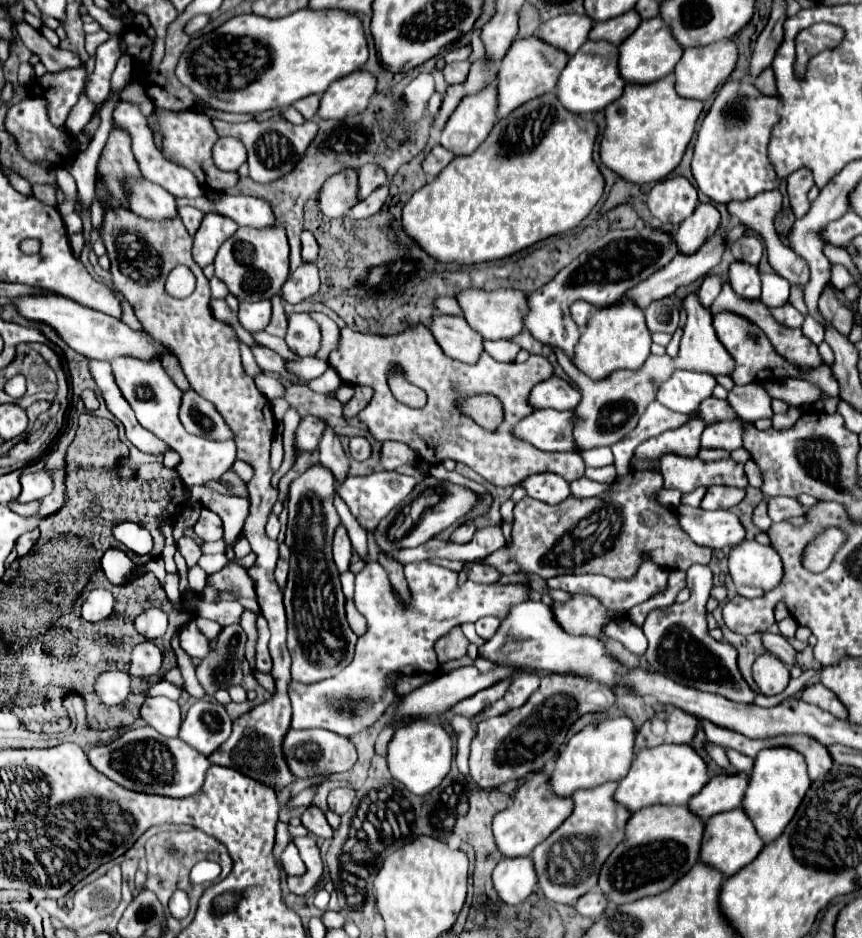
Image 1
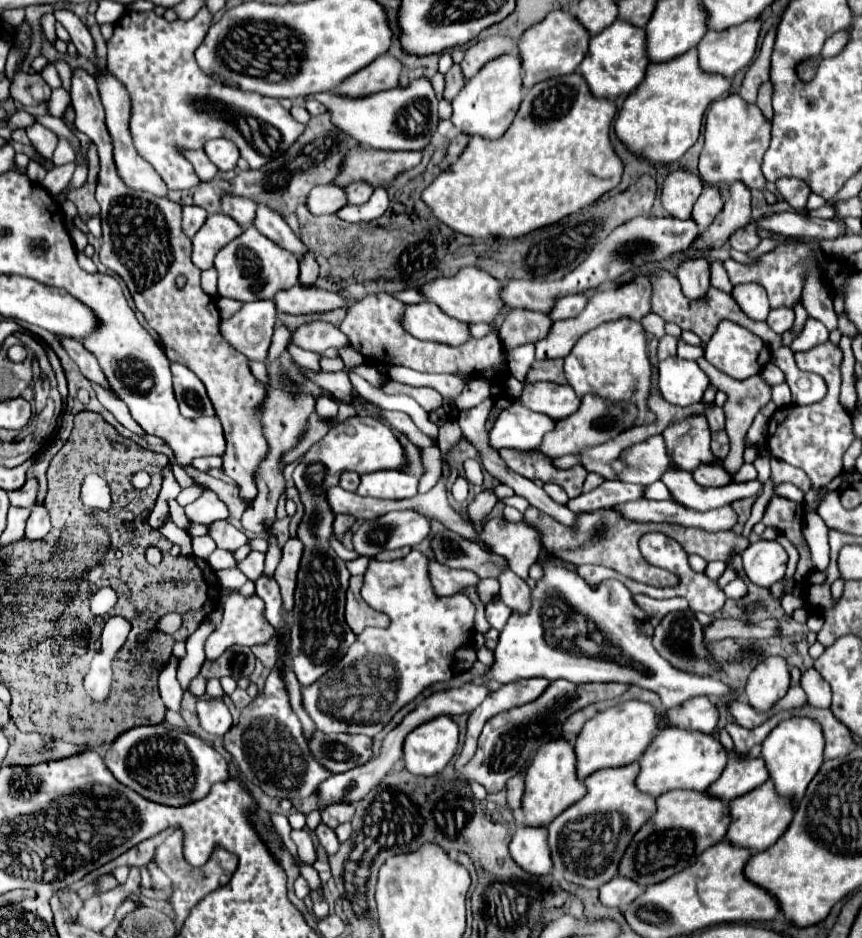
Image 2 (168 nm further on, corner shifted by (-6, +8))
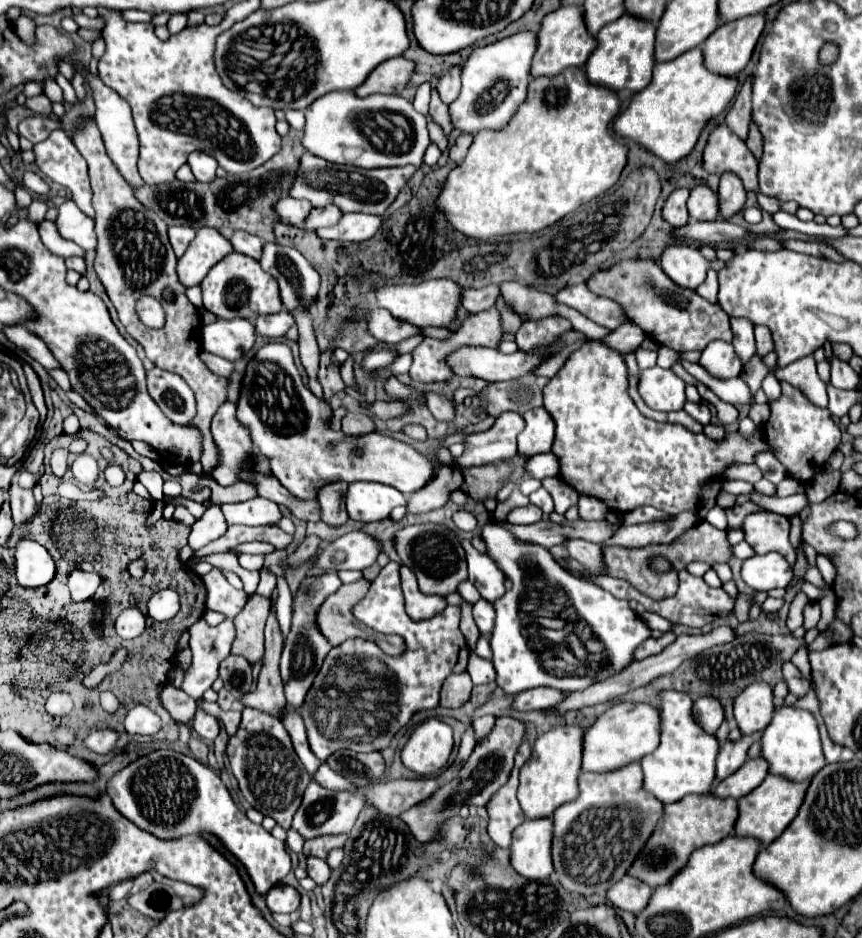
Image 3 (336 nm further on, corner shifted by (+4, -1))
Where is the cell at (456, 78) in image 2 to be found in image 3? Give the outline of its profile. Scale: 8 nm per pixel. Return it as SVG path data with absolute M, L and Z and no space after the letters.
M432 89L430 117L432 117L438 125L442 125L442 129L444 129L444 133L446 133L446 135L452 131L452 125L450 125L450 119L448 119L448 107L442 103L442 99L440 99L440 95L438 95L438 91L436 91L436 89Z

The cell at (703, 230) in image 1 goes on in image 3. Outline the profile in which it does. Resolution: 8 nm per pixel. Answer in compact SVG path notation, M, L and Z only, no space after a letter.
M694 187L688 199L688 213L694 221L716 221L718 219L718 195L708 187Z

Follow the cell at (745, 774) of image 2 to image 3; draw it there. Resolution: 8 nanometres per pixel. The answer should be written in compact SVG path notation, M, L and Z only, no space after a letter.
M762 757L748 759L736 773L732 773L724 781L720 781L716 787L712 787L710 793L720 799L726 799L726 797L740 799L748 795L750 791L754 791L764 781L766 775L768 775L768 763L764 763Z

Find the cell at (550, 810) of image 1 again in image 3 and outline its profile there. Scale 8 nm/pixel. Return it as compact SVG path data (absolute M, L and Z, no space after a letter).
M554 727L548 733L540 735L532 747L530 759L524 763L520 771L520 787L518 787L518 801L526 819L544 819L552 817L552 813L578 797L578 775L580 775L580 755L582 755L582 729L580 727Z

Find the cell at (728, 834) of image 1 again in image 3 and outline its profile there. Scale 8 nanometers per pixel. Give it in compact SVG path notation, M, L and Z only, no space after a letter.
M768 775L760 787L756 787L752 793L744 795L738 801L738 819L734 825L734 835L754 837L760 841L762 847L770 845L796 817L796 811L804 799L806 787L808 783L788 783L786 779L776 779Z

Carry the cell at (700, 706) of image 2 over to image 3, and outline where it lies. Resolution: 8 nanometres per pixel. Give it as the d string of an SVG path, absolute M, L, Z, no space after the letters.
M698 699L694 703L692 715L694 715L696 723L710 735L714 735L716 729L720 727L720 723L724 721L722 705L716 699Z

